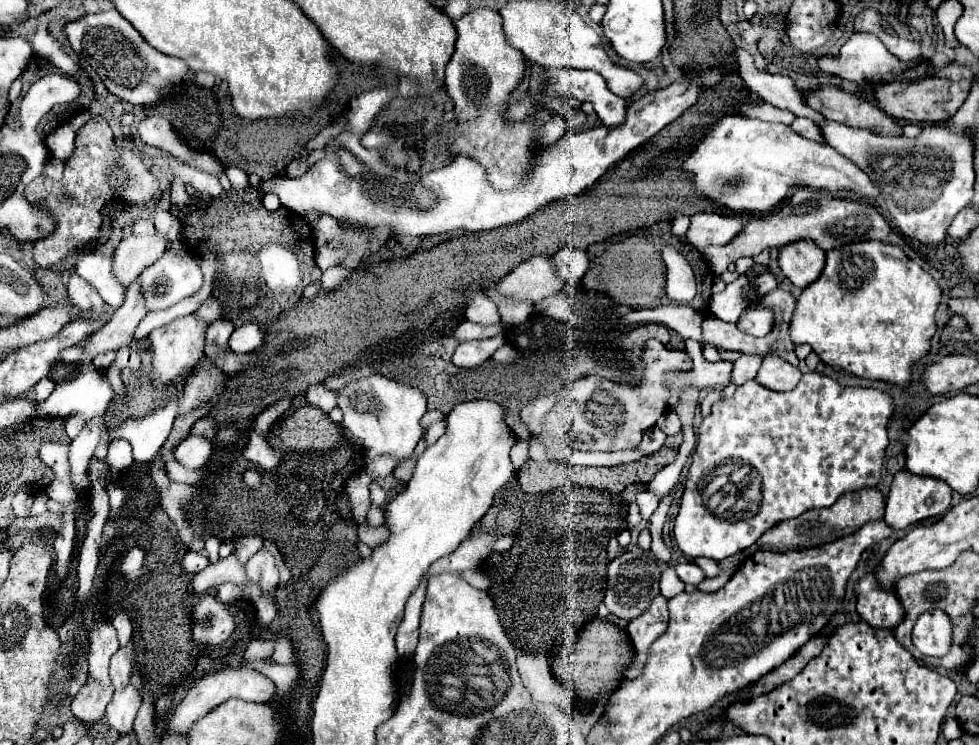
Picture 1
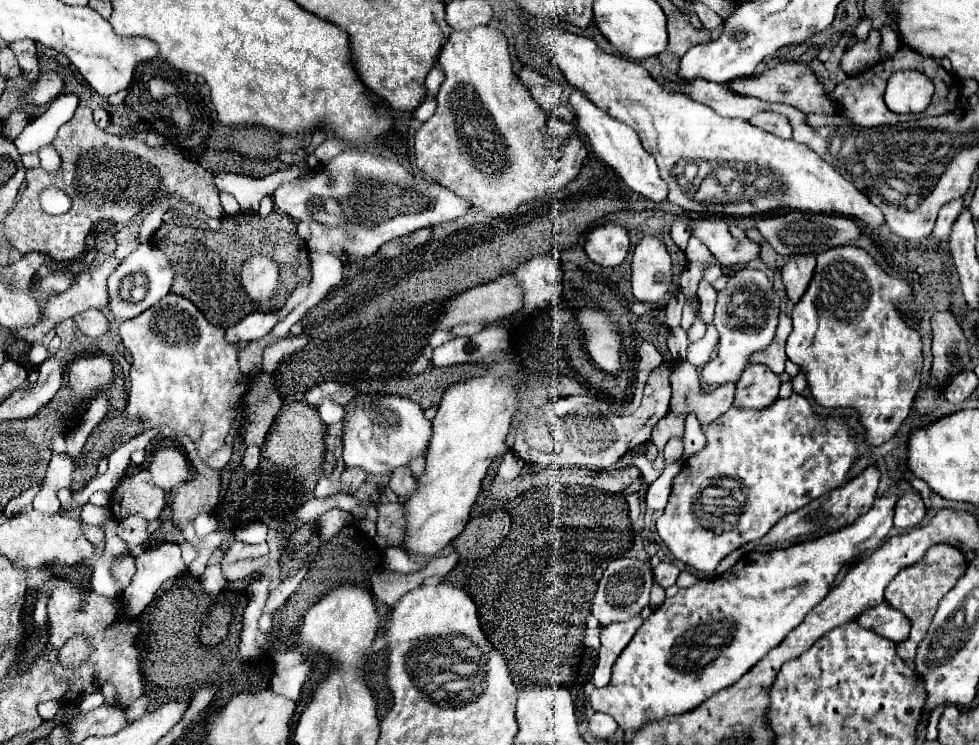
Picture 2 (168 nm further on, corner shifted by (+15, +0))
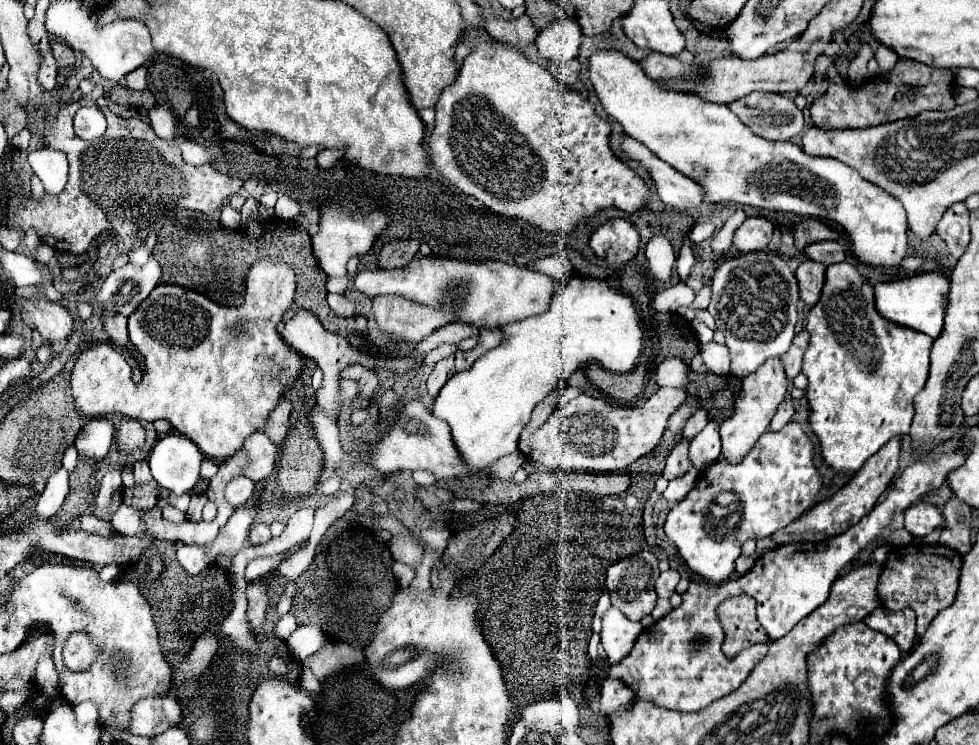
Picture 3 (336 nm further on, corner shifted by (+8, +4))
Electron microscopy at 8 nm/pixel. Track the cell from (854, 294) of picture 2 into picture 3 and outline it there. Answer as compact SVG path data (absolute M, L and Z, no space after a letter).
M847 262L831 264L827 268L827 280L825 280L825 286L823 286L821 300L811 308L805 328L811 334L809 348L807 348L805 358L803 358L803 374L809 378L809 386L807 386L805 398L807 398L809 410L811 410L811 414L809 414L811 430L817 434L817 438L821 442L821 458L835 472L857 472L865 464L865 460L871 458L895 434L907 434L909 432L909 426L911 426L911 420L913 420L913 396L917 392L921 392L925 382L927 382L927 376L929 376L929 352L931 352L933 340L927 334L921 334L921 332L915 332L915 330L909 330L909 328L903 328L903 326L895 326L893 322L887 322L883 316L879 316L879 312L875 310L873 286L867 284L867 280L857 272L857 266L847 264Z

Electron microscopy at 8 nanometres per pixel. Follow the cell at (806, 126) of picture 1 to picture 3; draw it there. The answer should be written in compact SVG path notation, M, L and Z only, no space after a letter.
M751 92L727 106L753 134L767 140L791 140L803 128L803 112L781 94Z

